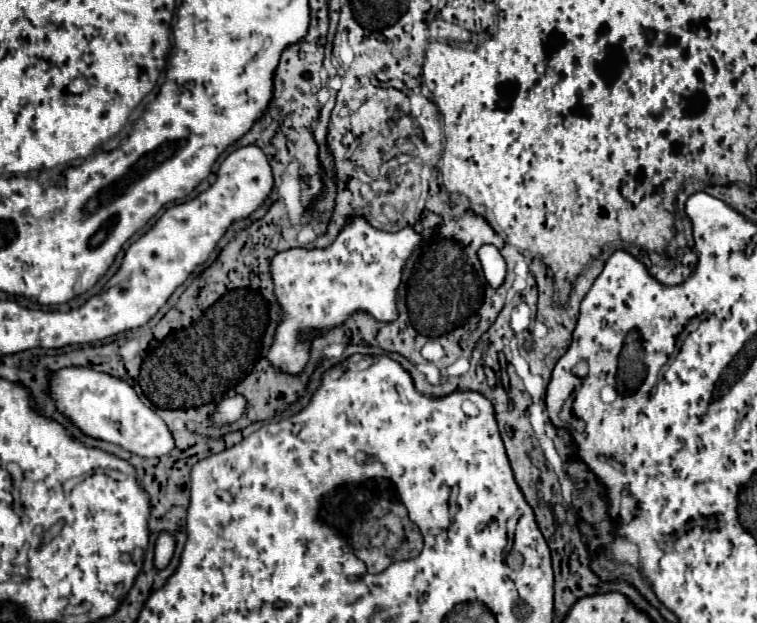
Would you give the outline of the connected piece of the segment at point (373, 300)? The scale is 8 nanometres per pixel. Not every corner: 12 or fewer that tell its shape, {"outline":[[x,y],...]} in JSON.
{"outline":[[348,215],[330,247],[276,253],[266,355],[300,377],[312,339],[356,311],[396,321],[420,247]]}

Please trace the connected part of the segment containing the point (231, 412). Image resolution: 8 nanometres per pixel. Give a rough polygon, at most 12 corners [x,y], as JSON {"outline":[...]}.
{"outline":[[226,397],[208,415],[214,427],[232,425],[246,411],[246,397]]}

